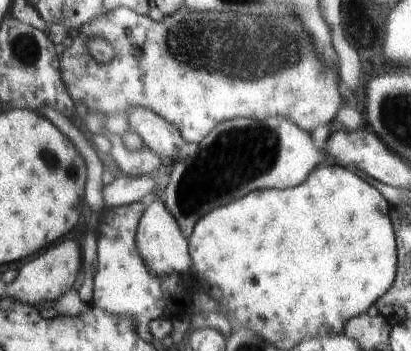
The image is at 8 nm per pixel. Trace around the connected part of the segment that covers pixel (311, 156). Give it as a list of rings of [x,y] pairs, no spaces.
[[[267,117],[249,120],[249,118],[237,118],[229,122],[216,123],[213,132],[205,136],[201,144],[185,143],[183,154],[174,164],[169,173],[169,184],[166,186],[163,202],[171,210],[172,215],[179,222],[183,234],[189,238],[194,231],[196,223],[203,216],[216,208],[225,206],[229,201],[240,199],[248,192],[261,189],[286,189],[299,186],[305,182],[305,179],[328,154],[324,148],[317,149],[308,130],[300,128],[296,122],[289,120],[287,117]]]

